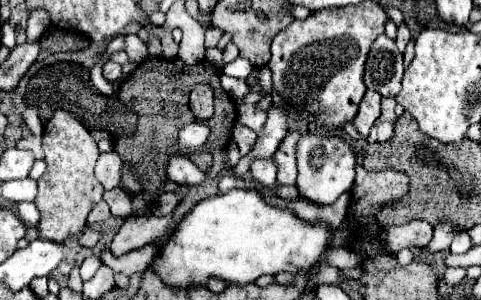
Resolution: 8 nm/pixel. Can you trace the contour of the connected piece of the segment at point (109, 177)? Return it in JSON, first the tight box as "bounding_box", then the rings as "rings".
{"bounding_box":[96,151,120,189],"rings":[[[116,151],[110,153],[102,153],[96,161],[96,179],[104,185],[104,189],[114,189],[118,187],[118,179],[120,179],[120,157]]]}

